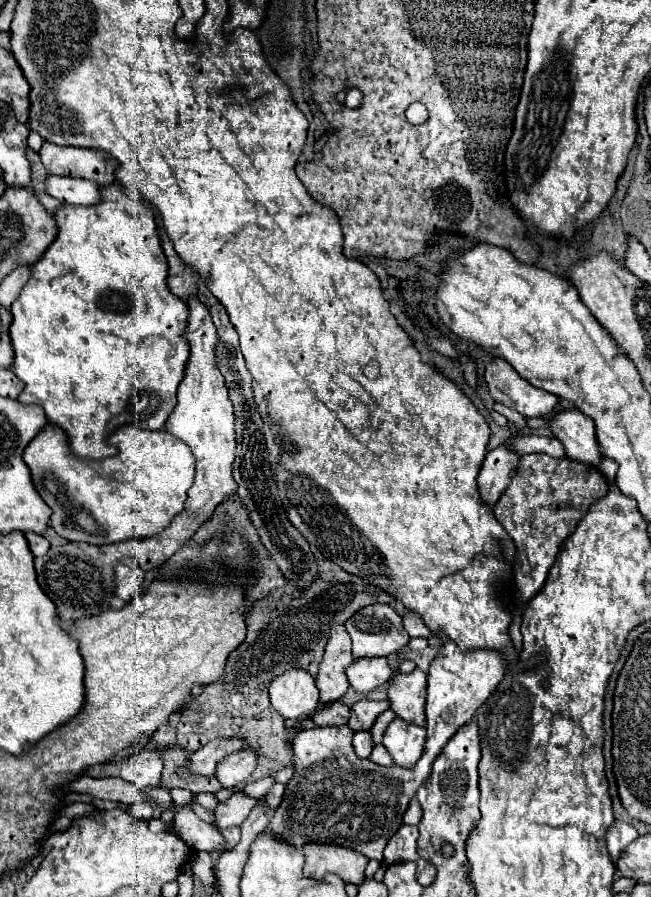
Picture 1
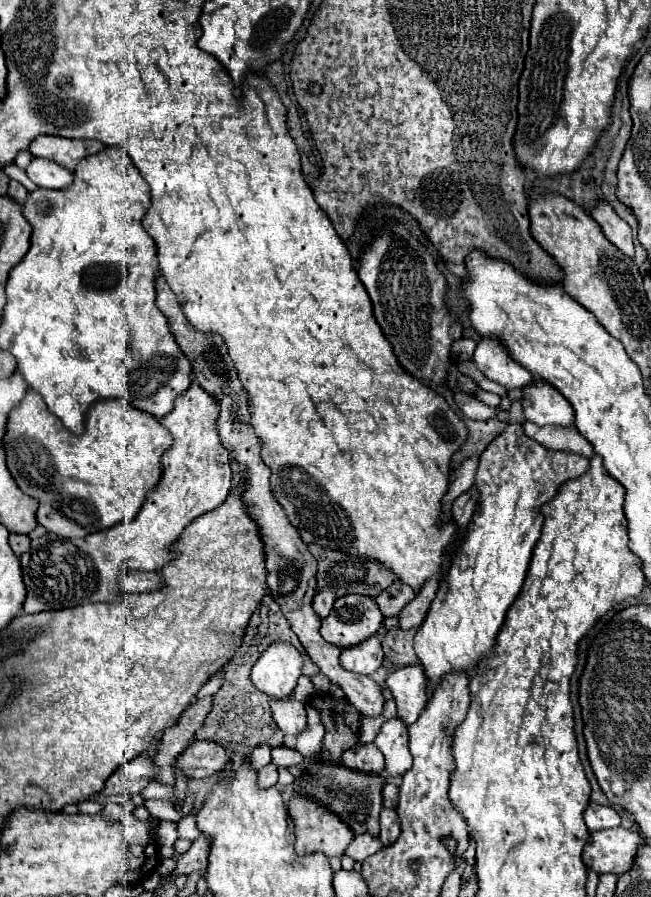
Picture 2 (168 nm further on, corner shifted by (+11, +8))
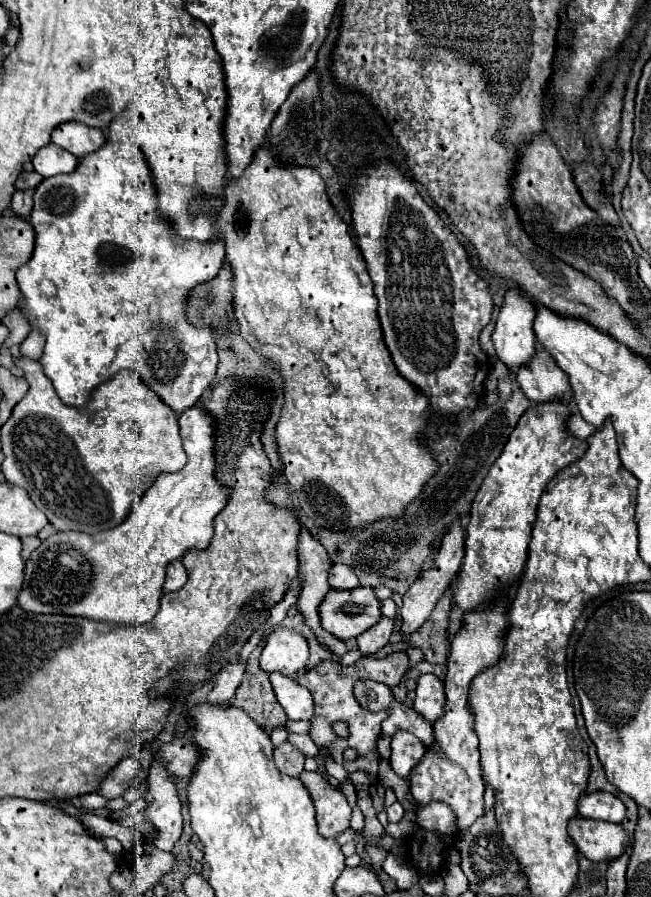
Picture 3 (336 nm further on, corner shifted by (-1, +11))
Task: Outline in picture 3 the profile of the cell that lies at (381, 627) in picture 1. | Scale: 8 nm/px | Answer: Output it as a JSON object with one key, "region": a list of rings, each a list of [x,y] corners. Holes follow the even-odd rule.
{"region":[[[356,587],[350,591],[330,589],[330,593],[326,593],[326,601],[322,601],[320,617],[322,627],[328,633],[334,633],[334,637],[348,641],[376,625],[382,613],[374,589]]]}

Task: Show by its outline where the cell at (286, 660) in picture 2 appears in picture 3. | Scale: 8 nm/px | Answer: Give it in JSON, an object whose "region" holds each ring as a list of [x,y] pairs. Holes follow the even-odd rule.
{"region":[[[276,627],[268,633],[262,655],[260,655],[260,667],[266,673],[282,673],[290,679],[296,679],[296,675],[306,671],[308,661],[308,643],[306,639],[292,629]]]}

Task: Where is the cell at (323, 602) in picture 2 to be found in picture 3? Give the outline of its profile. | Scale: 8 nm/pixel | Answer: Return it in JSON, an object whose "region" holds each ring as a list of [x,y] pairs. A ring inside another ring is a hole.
{"region":[[[334,563],[330,569],[330,587],[334,589],[354,589],[358,587],[358,577],[356,573],[342,563]]]}

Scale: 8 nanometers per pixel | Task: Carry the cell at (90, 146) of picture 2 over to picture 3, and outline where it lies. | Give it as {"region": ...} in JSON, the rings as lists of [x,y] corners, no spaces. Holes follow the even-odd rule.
{"region":[[[78,121],[62,123],[52,133],[52,143],[74,153],[76,157],[94,153],[96,149],[100,149],[104,145],[104,141],[106,141],[106,135],[102,129],[90,129],[88,125],[82,125]]]}

